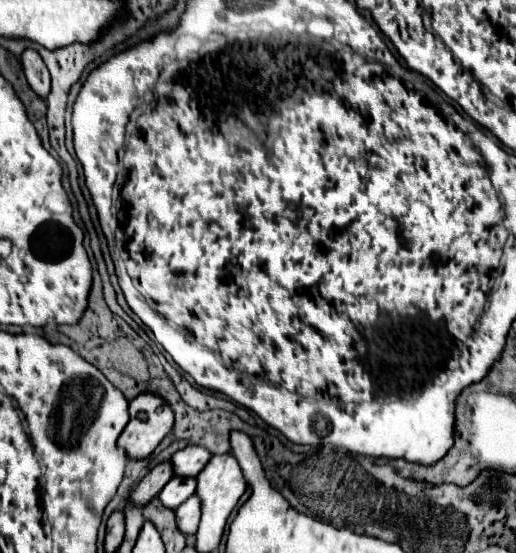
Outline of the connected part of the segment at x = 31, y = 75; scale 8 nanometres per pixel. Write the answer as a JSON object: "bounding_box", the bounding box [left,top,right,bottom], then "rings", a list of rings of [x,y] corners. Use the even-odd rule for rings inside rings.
{"bounding_box":[20,48,49,98],"rings":[[[27,48],[20,57],[23,72],[28,84],[37,92],[41,98],[45,98],[49,94],[49,70],[45,66],[45,62],[41,60],[39,52],[33,48]]]}

